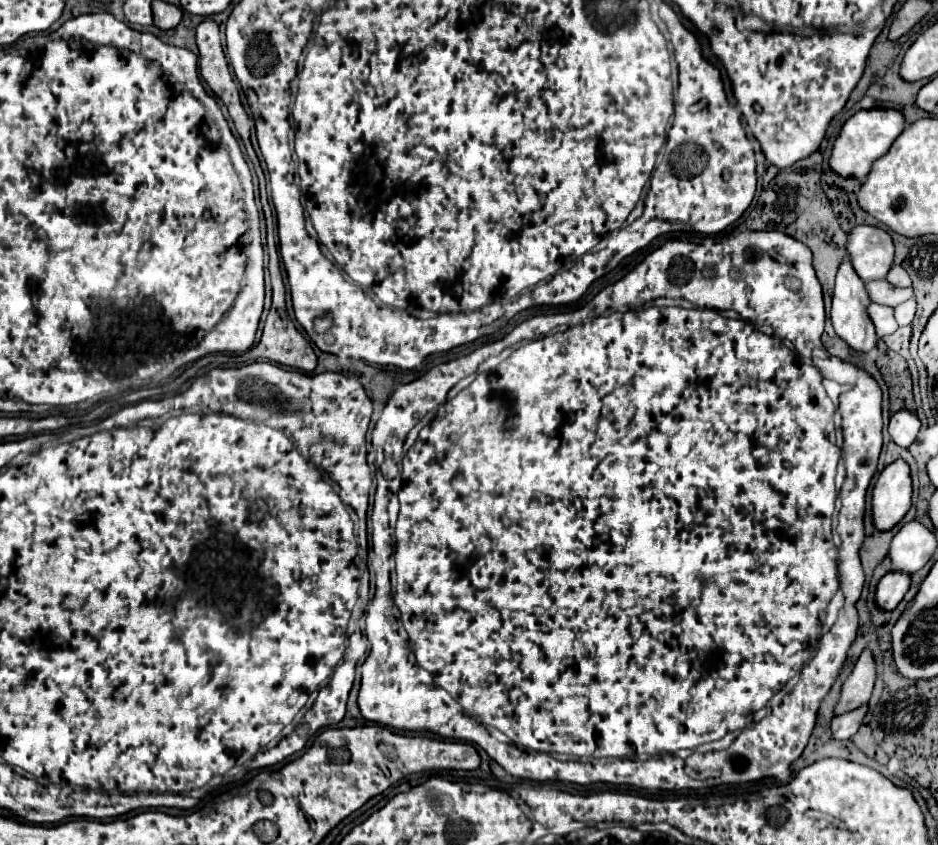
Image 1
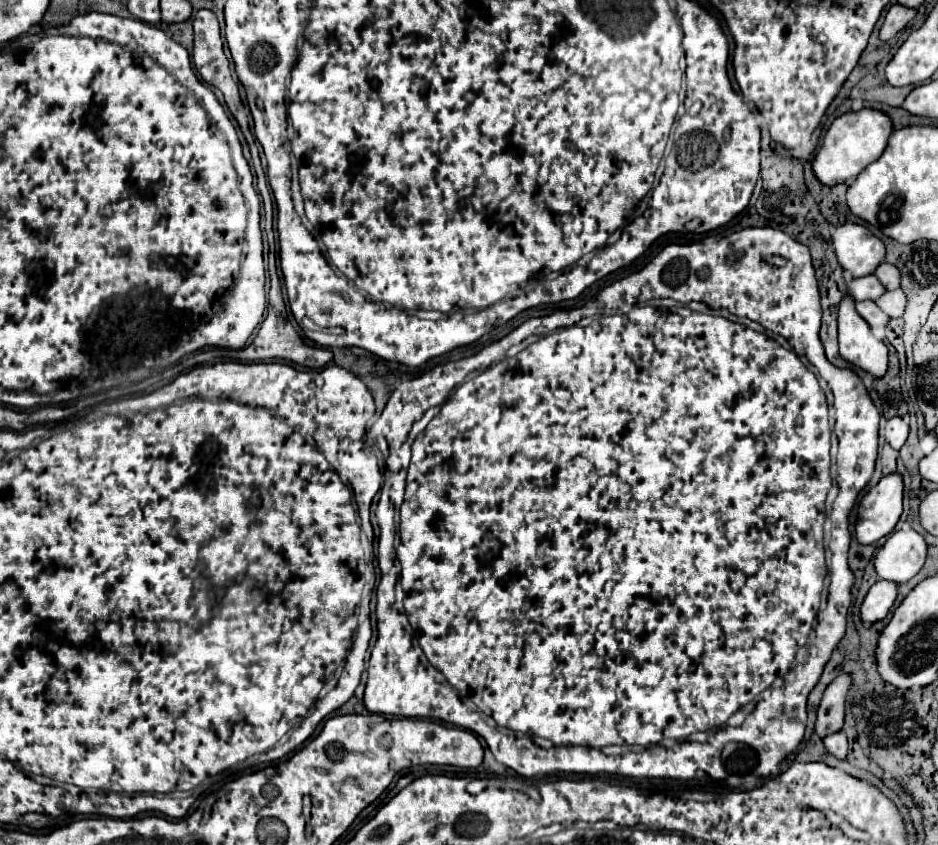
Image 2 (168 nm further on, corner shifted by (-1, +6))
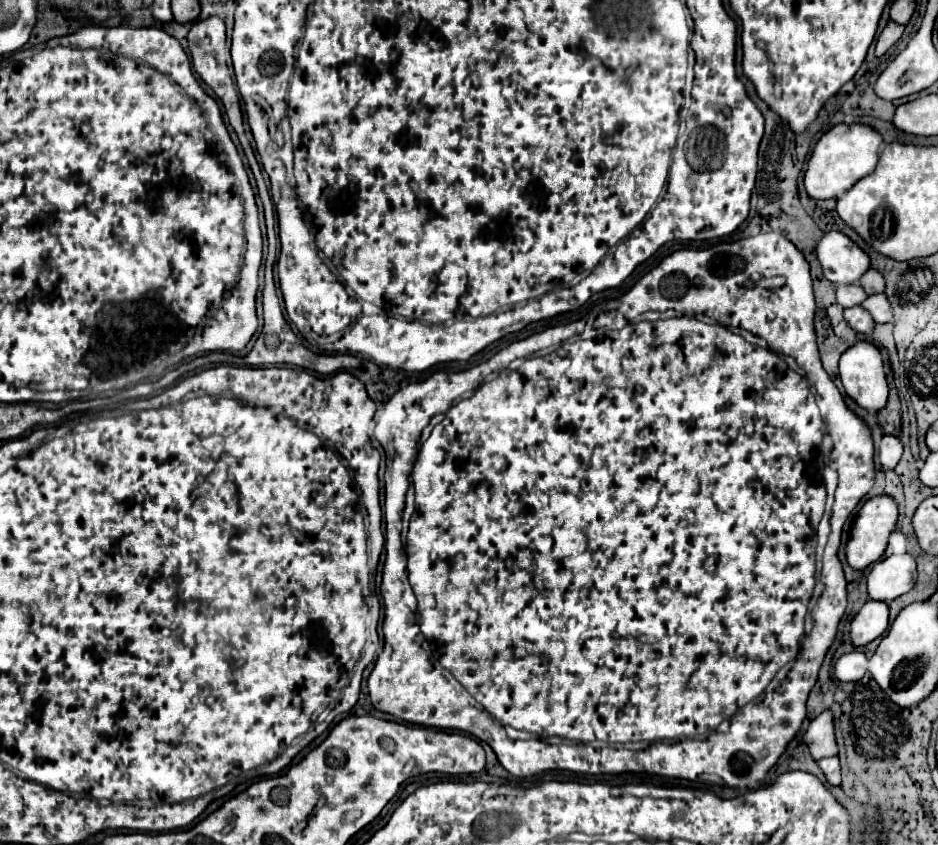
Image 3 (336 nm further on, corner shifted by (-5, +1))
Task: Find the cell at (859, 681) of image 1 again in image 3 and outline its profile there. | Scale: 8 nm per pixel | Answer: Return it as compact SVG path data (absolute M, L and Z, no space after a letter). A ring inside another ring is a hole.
M824 711L808 725L806 733L802 735L802 743L810 749L814 761L820 761L824 757L834 757L838 753L834 739L834 721L830 711Z

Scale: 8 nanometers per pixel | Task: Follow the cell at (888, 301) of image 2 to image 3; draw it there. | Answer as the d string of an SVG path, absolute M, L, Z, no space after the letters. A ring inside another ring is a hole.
M882 293L866 297L864 303L862 303L862 307L872 315L874 323L890 323L890 321L892 321L890 303L888 303L886 295L882 295Z

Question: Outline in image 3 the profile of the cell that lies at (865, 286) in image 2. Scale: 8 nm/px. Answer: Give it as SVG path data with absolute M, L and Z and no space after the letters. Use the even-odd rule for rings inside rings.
M858 283L852 285L838 285L836 287L836 303L842 307L854 307L864 301L866 293Z

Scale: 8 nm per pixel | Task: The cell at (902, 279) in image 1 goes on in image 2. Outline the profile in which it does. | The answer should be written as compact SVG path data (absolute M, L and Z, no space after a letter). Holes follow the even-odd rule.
M882 262L874 274L886 286L886 290L900 288L900 270L896 270L896 266L892 266L890 262Z

